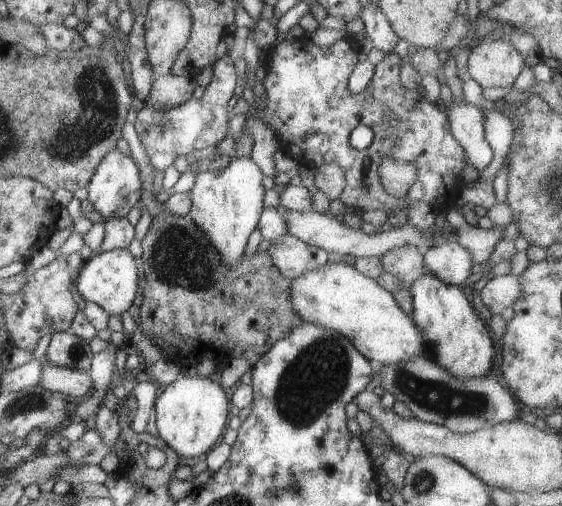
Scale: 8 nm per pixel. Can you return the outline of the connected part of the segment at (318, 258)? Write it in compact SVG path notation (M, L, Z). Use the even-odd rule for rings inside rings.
M289 234L272 241L267 252L279 272L289 280L329 262L326 250L311 246Z

